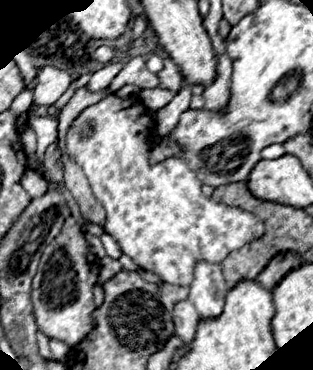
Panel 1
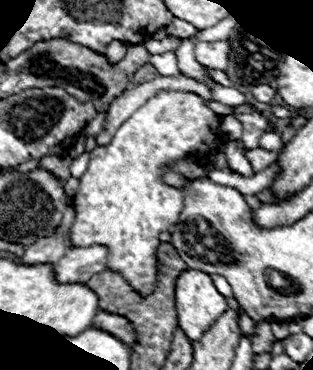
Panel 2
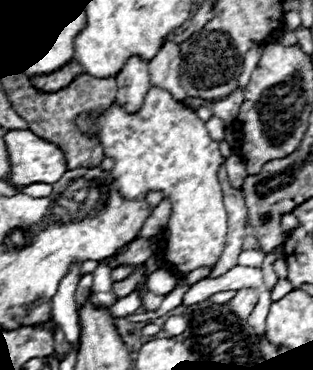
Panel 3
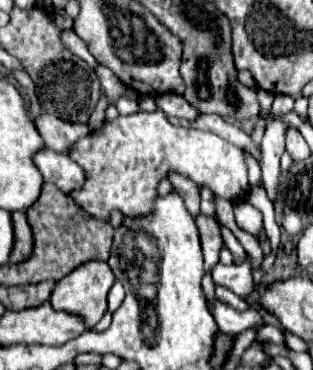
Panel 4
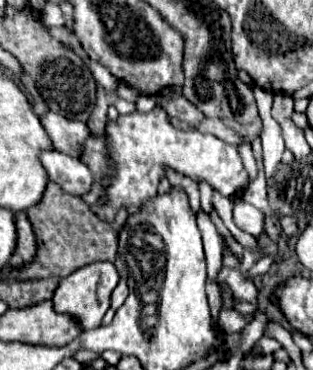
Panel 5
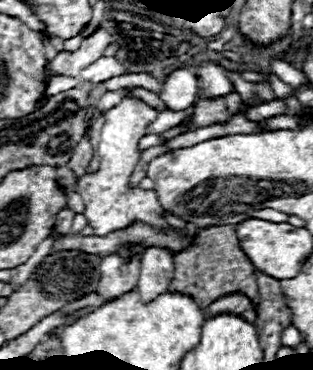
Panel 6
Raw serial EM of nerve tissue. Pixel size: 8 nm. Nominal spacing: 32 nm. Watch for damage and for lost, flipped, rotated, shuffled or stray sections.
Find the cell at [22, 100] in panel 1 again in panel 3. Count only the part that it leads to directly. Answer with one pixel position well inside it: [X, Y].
[283, 288]

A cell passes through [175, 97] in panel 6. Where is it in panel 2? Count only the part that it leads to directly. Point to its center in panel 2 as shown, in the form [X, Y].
[232, 128]

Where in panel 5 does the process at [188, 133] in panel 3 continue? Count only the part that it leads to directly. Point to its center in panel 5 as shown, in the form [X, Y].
[126, 168]

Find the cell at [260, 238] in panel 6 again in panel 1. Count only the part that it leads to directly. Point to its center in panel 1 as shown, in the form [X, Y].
[285, 179]

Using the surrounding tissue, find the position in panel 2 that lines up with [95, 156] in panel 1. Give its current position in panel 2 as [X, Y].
[154, 119]

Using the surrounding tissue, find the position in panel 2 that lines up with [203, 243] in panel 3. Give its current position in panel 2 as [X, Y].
[175, 114]

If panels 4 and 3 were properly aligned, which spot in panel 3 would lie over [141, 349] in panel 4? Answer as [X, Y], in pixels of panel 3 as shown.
[0, 236]

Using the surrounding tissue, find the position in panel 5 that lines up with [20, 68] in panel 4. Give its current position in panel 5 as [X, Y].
[14, 63]

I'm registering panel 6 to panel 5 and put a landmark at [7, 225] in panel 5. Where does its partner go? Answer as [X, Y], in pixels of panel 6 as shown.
[217, 328]

